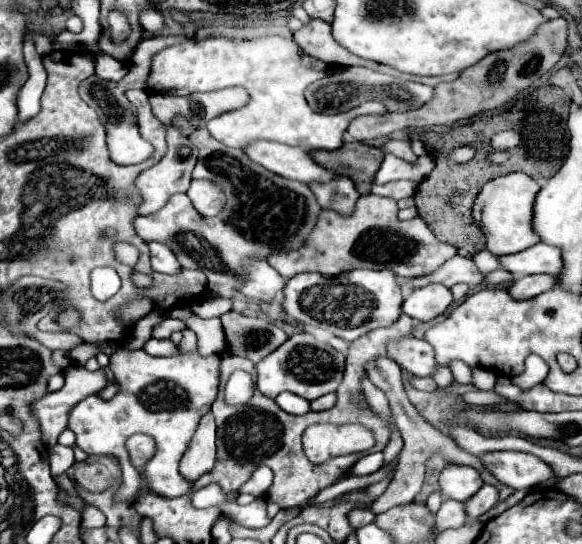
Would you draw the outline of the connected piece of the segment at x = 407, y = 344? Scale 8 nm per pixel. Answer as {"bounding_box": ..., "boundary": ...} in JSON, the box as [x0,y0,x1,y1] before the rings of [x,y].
{"bounding_box":[388,335,438,377],"boundary":[[[410,335],[392,341],[388,345],[388,353],[398,365],[402,365],[404,369],[412,371],[418,377],[432,377],[438,367],[434,347],[428,341]]]}

